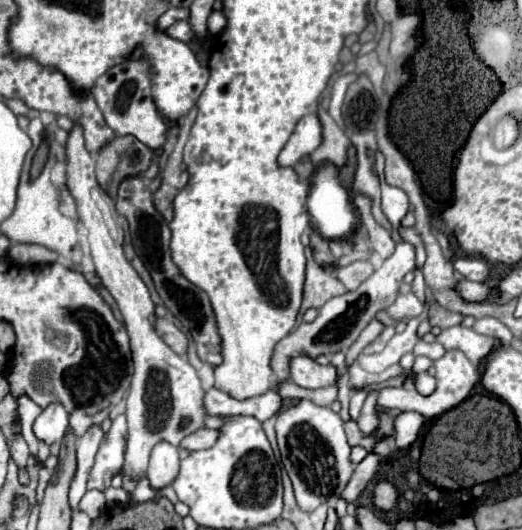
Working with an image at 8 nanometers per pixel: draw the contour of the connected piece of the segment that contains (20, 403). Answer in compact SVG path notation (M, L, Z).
M21 396L17 400L17 408L19 408L19 414L21 414L21 434L23 434L23 438L29 444L29 452L35 456L39 440L33 436L31 426L33 426L33 420L41 414L41 408L35 402L31 402L27 396Z

